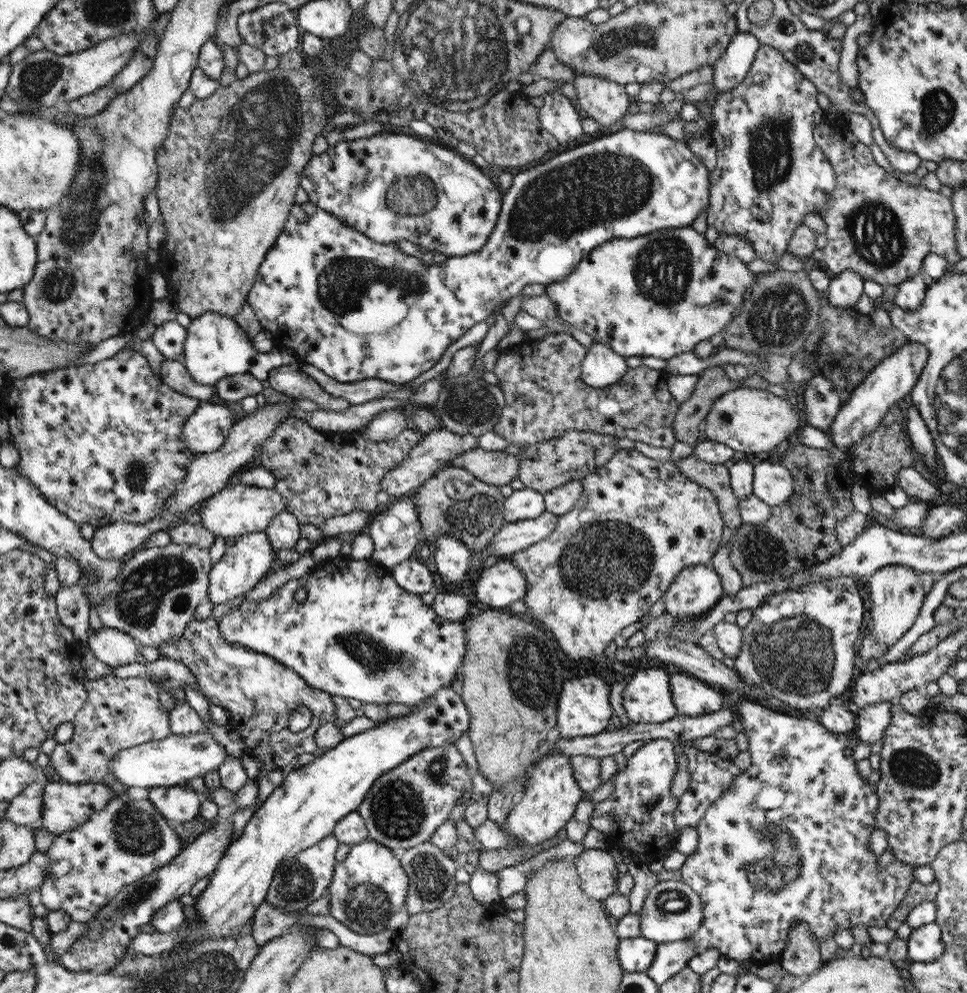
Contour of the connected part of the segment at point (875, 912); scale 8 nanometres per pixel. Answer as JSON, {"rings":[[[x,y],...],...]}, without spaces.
{"rings":[[[720,689],[728,701],[731,702],[737,713],[737,727],[748,735],[750,744],[748,752],[752,763],[746,771],[738,774],[732,780],[732,785],[728,787],[722,796],[714,804],[706,809],[706,814],[697,826],[698,847],[694,853],[687,856],[684,865],[680,868],[682,882],[692,888],[692,891],[700,898],[701,910],[703,911],[703,922],[687,939],[693,943],[695,952],[700,955],[706,950],[716,948],[720,955],[738,963],[751,963],[755,967],[763,966],[766,969],[768,963],[774,962],[786,951],[789,942],[790,931],[799,923],[805,923],[809,927],[810,934],[818,942],[822,940],[834,939],[839,931],[852,931],[854,928],[861,927],[868,929],[870,927],[884,928],[892,914],[898,909],[904,898],[909,894],[910,886],[915,882],[914,868],[916,865],[904,863],[904,861],[895,860],[894,862],[879,868],[878,857],[870,851],[870,834],[875,829],[876,814],[878,814],[878,802],[880,802],[878,793],[872,784],[858,773],[856,759],[852,757],[852,732],[832,733],[828,731],[820,721],[817,720],[819,712],[815,709],[803,710],[802,716],[790,716],[774,710],[770,706],[765,706],[739,696],[734,692]]]}

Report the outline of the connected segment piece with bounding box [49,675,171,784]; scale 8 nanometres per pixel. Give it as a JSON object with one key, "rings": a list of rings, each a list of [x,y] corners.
{"rings":[[[104,676],[90,680],[88,692],[88,703],[72,720],[72,738],[65,743],[57,743],[49,756],[50,773],[64,783],[98,783],[110,770],[111,759],[118,751],[171,735],[170,711],[162,709],[156,684],[150,679]]]}

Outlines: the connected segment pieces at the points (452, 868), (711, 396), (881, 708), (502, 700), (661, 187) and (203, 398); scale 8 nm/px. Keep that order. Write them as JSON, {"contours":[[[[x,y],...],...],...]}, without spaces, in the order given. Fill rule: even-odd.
{"contours":[[[[428,840],[408,848],[404,850],[404,854],[399,860],[409,879],[409,888],[403,909],[408,915],[437,910],[452,899],[457,886],[455,878],[457,864],[452,857],[444,854],[436,844],[432,844]]],[[[724,364],[716,367],[709,367],[703,370],[700,376],[700,380],[696,383],[694,390],[690,393],[690,397],[680,403],[679,410],[673,420],[672,429],[677,442],[683,442],[694,447],[697,444],[698,437],[700,436],[700,430],[698,426],[702,420],[708,415],[708,412],[713,406],[713,402],[716,401],[724,393],[736,390],[737,388],[754,388],[767,390],[770,383],[762,378],[758,372],[751,373],[743,383],[736,383],[735,380],[730,380],[724,373]]],[[[896,700],[882,701],[860,710],[856,716],[856,726],[858,729],[857,744],[868,742],[870,746],[872,746],[883,736],[886,726],[890,724],[890,708],[892,708],[894,702],[896,702]]],[[[490,608],[486,611],[480,612],[474,617],[468,617],[466,620],[466,655],[464,655],[464,661],[462,661],[462,668],[458,675],[459,683],[458,689],[464,701],[464,705],[470,713],[470,730],[469,737],[472,742],[472,747],[476,759],[479,764],[479,772],[482,776],[486,777],[490,783],[492,783],[493,790],[500,790],[504,785],[508,785],[510,781],[526,775],[528,778],[529,773],[526,767],[532,763],[532,757],[534,757],[534,751],[538,749],[538,745],[542,741],[546,740],[548,732],[557,725],[557,702],[560,696],[560,690],[564,684],[564,668],[562,667],[563,656],[561,650],[558,648],[556,641],[554,640],[552,633],[548,632],[536,622],[526,618],[525,616],[508,612],[507,610],[499,610],[496,608]]],[[[615,128],[589,143],[566,150],[545,163],[518,173],[513,178],[510,188],[503,191],[498,222],[488,237],[488,242],[478,252],[448,257],[441,266],[433,263],[425,265],[420,258],[404,253],[397,243],[380,243],[380,241],[372,240],[366,233],[344,224],[344,221],[338,219],[335,214],[332,215],[312,202],[294,204],[291,215],[284,224],[282,234],[276,239],[275,246],[268,251],[259,268],[259,276],[256,276],[255,286],[247,296],[246,303],[253,308],[261,326],[274,336],[280,336],[283,339],[283,345],[294,350],[301,362],[313,364],[335,381],[353,383],[364,379],[380,379],[396,385],[404,385],[422,372],[430,370],[440,360],[448,346],[462,337],[474,324],[492,321],[495,313],[500,313],[501,308],[508,304],[511,297],[518,295],[526,284],[547,285],[564,280],[580,260],[588,256],[590,250],[594,250],[596,246],[612,238],[632,239],[657,230],[692,225],[698,214],[708,208],[709,192],[710,170],[684,142],[678,142],[664,133]]],[[[164,359],[160,363],[160,369],[155,374],[164,382],[171,385],[176,391],[196,398],[199,402],[210,402],[216,392],[215,386],[202,386],[196,384],[186,370],[184,364],[176,359]]]]}

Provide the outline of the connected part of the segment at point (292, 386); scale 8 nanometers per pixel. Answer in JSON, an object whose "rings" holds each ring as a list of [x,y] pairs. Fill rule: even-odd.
{"rings":[[[294,365],[275,368],[267,379],[274,390],[294,399],[316,402],[320,409],[326,411],[343,412],[352,406],[346,398],[326,392],[316,379],[298,370]]]}

